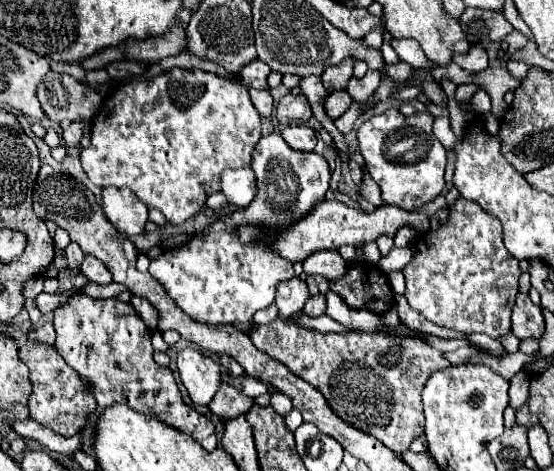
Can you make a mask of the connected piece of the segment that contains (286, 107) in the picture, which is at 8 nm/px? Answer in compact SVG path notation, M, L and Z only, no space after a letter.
M291 93L279 99L275 113L277 113L279 125L301 125L313 117L307 97L305 95L291 95Z

